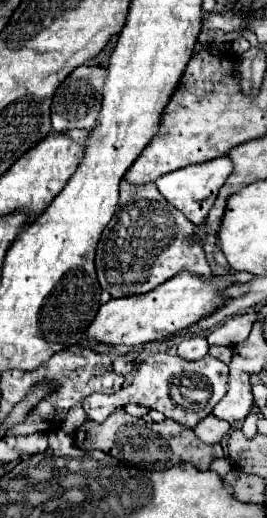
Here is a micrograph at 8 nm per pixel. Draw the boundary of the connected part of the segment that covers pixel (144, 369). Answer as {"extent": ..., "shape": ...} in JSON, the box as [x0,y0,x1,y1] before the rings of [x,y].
{"extent":[83,352,227,428],"shape":[[[151,352],[145,356],[143,362],[137,364],[135,378],[129,386],[123,386],[115,394],[91,394],[85,398],[83,408],[87,416],[95,422],[101,422],[109,418],[117,408],[123,408],[127,404],[141,404],[149,410],[157,410],[165,414],[167,418],[179,422],[185,428],[193,428],[199,420],[209,416],[215,408],[215,404],[225,396],[227,392],[227,364],[213,356],[205,356],[195,362],[187,362],[179,356],[171,356],[167,352]]]}

